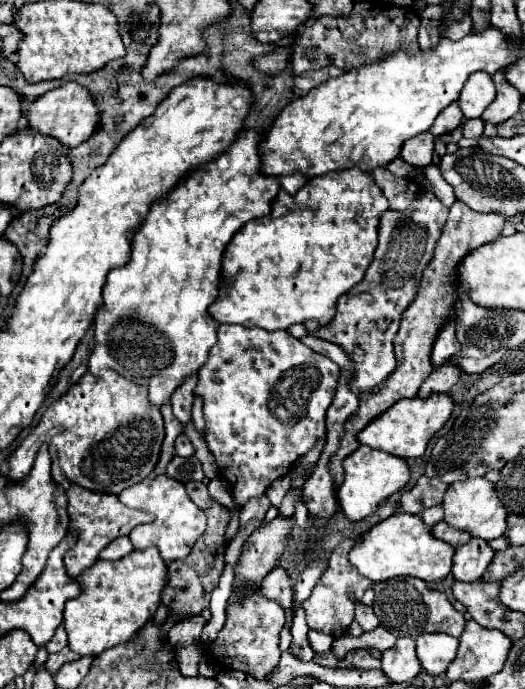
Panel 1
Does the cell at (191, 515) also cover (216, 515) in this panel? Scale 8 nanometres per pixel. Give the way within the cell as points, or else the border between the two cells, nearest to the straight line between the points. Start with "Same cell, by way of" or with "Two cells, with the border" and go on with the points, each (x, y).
Two cells, with the border (166, 564), (169, 564), (171, 561), (185, 559), (207, 528), (207, 516), (189, 497), (186, 484)

